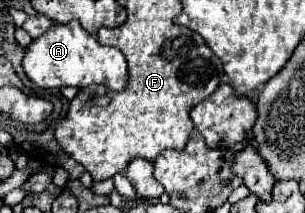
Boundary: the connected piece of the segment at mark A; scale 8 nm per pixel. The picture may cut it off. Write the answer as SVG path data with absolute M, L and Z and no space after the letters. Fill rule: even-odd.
M71 20L69 24L53 24L53 28L35 38L25 48L23 70L39 88L85 88L89 84L103 84L109 90L119 92L127 86L127 62L121 50L99 44L97 38L85 32L77 20Z

